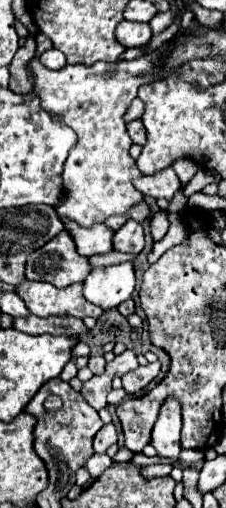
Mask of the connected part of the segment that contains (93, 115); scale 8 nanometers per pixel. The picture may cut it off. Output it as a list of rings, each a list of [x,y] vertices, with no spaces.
[[[160,50],[130,62],[96,62],[90,68],[82,64],[68,64],[62,70],[50,70],[38,58],[32,60],[30,70],[36,78],[34,90],[38,92],[42,106],[48,112],[58,114],[78,136],[78,142],[74,150],[70,150],[64,166],[62,178],[68,198],[56,206],[58,216],[76,220],[80,226],[92,226],[96,222],[104,222],[108,216],[126,214],[144,198],[142,192],[132,186],[132,178],[140,178],[142,172],[130,156],[132,140],[126,132],[124,114],[136,98],[138,88],[156,80],[150,74],[142,74],[152,70],[156,54],[160,54]]]

